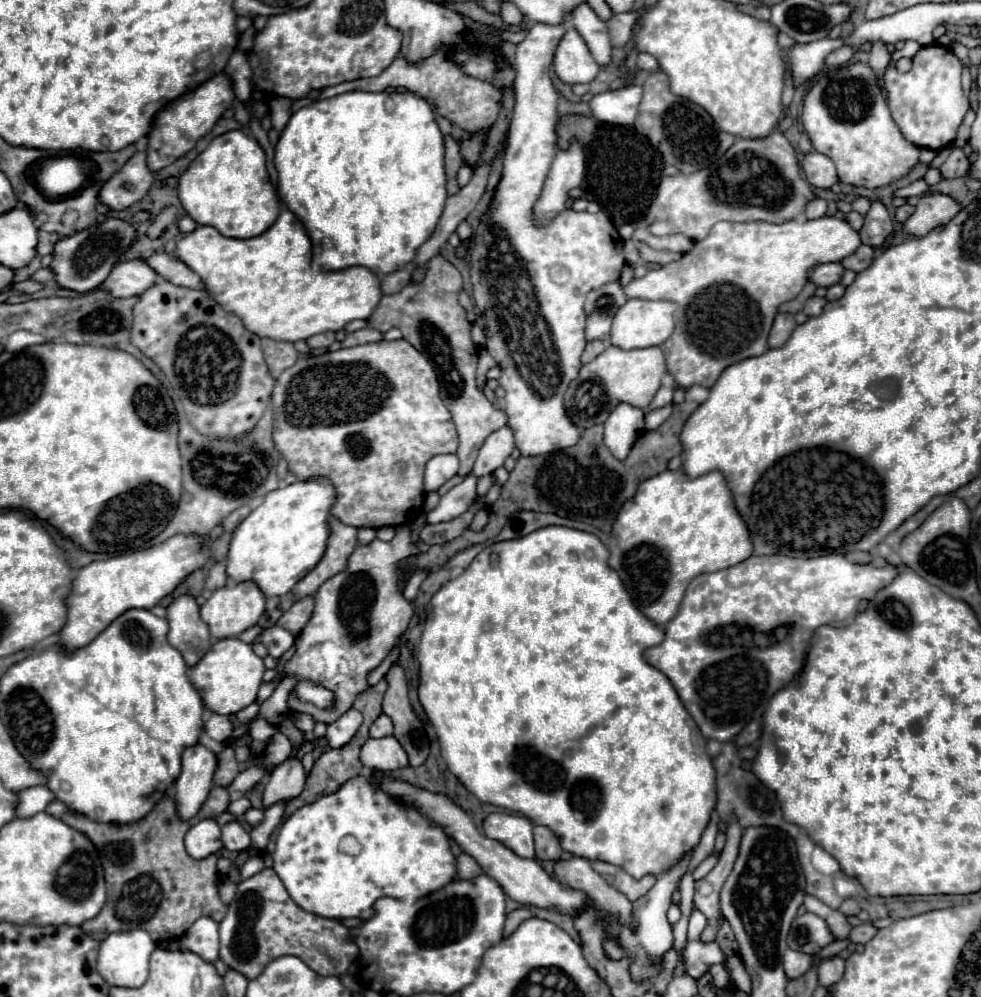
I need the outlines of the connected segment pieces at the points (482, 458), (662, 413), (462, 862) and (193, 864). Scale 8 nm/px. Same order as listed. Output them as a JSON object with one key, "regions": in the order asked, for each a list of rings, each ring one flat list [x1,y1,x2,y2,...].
{"regions":[[[506,424,486,438,486,442,480,448,480,454,474,462,472,474,478,478,484,474,492,474,496,468,500,468,504,464,504,460,512,454,514,448,516,448,514,434,512,434,512,428]],[[668,404,668,406,664,406,664,408,658,408,658,410,648,412,648,414,646,414,646,430,654,430,654,428,658,428,664,420,668,420,670,414,672,414,672,406,674,406,674,404]],[[460,854,458,856,458,878,476,878,482,874,480,864,470,856,470,854]],[[214,786,208,800,192,820,182,822,176,816,174,800,164,796,140,822,130,826,116,826,92,822,82,814,70,812,58,800,50,802,46,812,54,818,60,818,74,830,80,830,88,840,92,840,100,852,100,862,104,868,108,900,94,920,86,920,82,924,82,930,90,938,102,942,112,932,142,928,152,936,154,942,164,942,180,938,200,916,210,916,212,920,220,922,228,908,218,896,218,858,212,854,204,860,194,860,184,850,184,836,196,822,204,818,216,818,226,812,228,804,228,790,224,786]]]}

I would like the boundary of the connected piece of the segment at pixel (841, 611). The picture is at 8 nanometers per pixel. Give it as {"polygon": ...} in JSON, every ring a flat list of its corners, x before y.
{"polygon":[[778,554,750,556,732,568,696,576,686,588,678,614,664,626,664,642,648,648,644,658,648,664,668,676,684,708,702,730,704,738,730,742,746,724,762,714,772,694,784,688,800,672,804,662,802,654,812,632,824,624,852,624,852,616,856,616,860,600,872,600,874,594,890,584,894,576,894,566,860,566,848,562,842,554,828,554,818,558,788,558]]}

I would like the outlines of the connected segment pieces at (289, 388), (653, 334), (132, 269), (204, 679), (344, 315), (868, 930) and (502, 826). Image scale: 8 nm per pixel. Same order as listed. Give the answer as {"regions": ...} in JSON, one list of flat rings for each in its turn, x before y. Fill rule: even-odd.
{"regions":[[[380,340,372,344,362,344,354,348,342,348,336,352,326,352,310,358,298,358,298,362,284,370,280,378,276,380,276,386,272,390,272,408,274,408,274,434,272,440,276,442,276,450,280,450,282,458,288,462,288,470,298,478,298,480,310,480,310,478,326,478,332,482,336,490,336,502,332,506,332,516,342,520,348,526,354,528,382,528,382,526,402,526,410,524,412,520,418,518,424,506,424,468,426,462,432,456,438,454,448,454,456,452,458,448,458,434,456,428,452,428,452,414,448,414,448,408,444,402,440,402,440,384,436,378,436,372,432,370,430,362,406,340]],[[628,300,618,312,616,318,612,318,612,330,608,342,612,346,618,346,622,350,636,350,636,348,650,348,660,346,674,330,674,304,672,302,650,302,650,300]],[[121,259,100,286,104,286,104,290,108,290,112,298,130,298,140,296,156,280,158,274,144,262]],[[224,638,214,642,204,658,200,658,200,662,188,670,188,678,202,696,208,710,216,714,234,714,256,700,264,670,266,668,262,664,262,658,252,652,250,644,238,638]],[[282,210,278,220,264,234,248,240,226,238,212,226,198,226,176,244,174,256,202,278,204,292,212,300,216,300,230,314,236,314,244,322,244,328,252,330,260,338,296,342,326,330,336,332,356,318,368,318,382,298,380,278,368,268,354,266,342,272,314,272,310,268,312,242,302,222,288,210]],[[860,924,860,926,854,926,852,928,852,932,850,932,850,940,852,942,862,942,862,944,866,944,866,942,870,942,874,936,876,936,876,932,878,932,878,928,874,928,874,924]],[[492,812,484,818,484,834,492,840,502,842,520,858,534,858,532,822,518,814]]]}

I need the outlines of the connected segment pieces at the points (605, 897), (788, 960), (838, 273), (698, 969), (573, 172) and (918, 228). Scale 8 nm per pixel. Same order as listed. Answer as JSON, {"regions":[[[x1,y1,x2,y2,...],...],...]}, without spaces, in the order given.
{"regions":[[[576,856,570,860,558,860,554,864,554,874,562,884,586,892,596,902,596,906,616,914,622,924,634,926,632,902,624,894,616,892,608,882,604,882,604,878,590,868,590,860]],[[786,950,784,952,784,972,790,980,804,976,816,960,816,954,800,954,796,950]],[[834,262,834,264,820,264,814,268,810,280,816,284,816,286,832,286,832,284,838,284,840,278,842,278,842,272,844,272,844,266]],[[688,942,684,960,688,966,688,974,694,978,702,978,712,964,720,964,724,960,724,954,716,942]],[[570,140,566,150,556,150,550,174,546,176,540,198,534,204,536,226,546,226,560,210,566,208,570,190,580,188,586,172,584,146,578,140]],[[928,194,920,198,920,202,916,204,916,212,902,224,902,232,922,238,924,234,928,234,928,230,934,230,936,226,946,226,958,212,960,206,950,196]]]}

